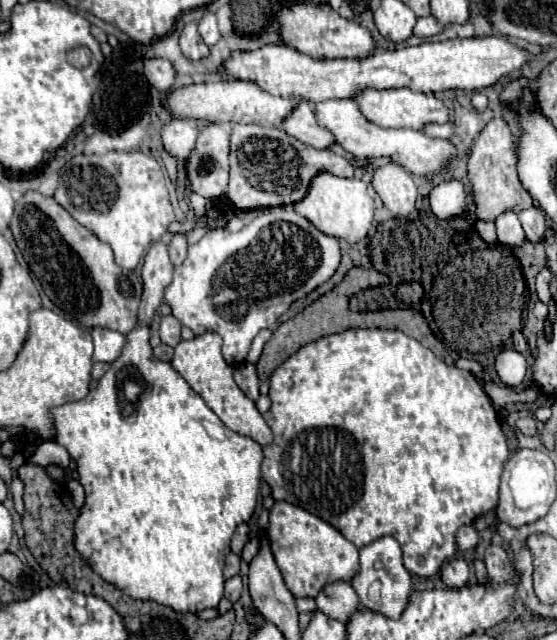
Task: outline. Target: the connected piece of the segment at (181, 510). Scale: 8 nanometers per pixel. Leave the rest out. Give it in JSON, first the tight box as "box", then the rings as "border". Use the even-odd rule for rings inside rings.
{"box":[53,244,263,612],"border":[[[153,244],[149,248],[149,252],[145,254],[145,262],[143,262],[143,294],[141,294],[141,304],[139,304],[139,314],[137,314],[137,324],[135,328],[125,336],[125,346],[121,350],[121,356],[111,364],[111,368],[103,374],[103,378],[97,382],[97,388],[91,390],[83,400],[77,402],[69,402],[63,408],[55,408],[53,416],[55,416],[55,442],[59,442],[61,446],[65,446],[71,454],[71,458],[77,462],[77,472],[79,472],[79,480],[85,488],[85,506],[81,508],[79,520],[75,522],[75,548],[77,552],[91,564],[91,568],[103,576],[103,580],[107,580],[109,584],[117,586],[119,590],[127,592],[129,596],[137,598],[137,600],[153,600],[157,604],[175,608],[175,612],[199,612],[203,608],[217,608],[221,596],[223,596],[223,566],[225,566],[225,556],[229,554],[229,540],[235,532],[235,528],[243,522],[248,522],[255,510],[257,504],[257,494],[259,494],[259,466],[263,460],[263,450],[261,446],[251,440],[249,436],[237,434],[233,430],[229,430],[219,418],[217,414],[203,402],[203,398],[193,392],[193,388],[189,386],[189,382],[169,364],[163,360],[157,360],[153,356],[153,348],[149,344],[149,334],[151,334],[151,320],[155,316],[155,310],[159,308],[159,304],[163,302],[163,290],[171,284],[173,278],[173,264],[169,260],[167,254],[167,246],[165,244]],[[123,368],[135,368],[137,376],[143,380],[143,392],[137,396],[137,400],[127,400],[119,382],[119,372]]]}

